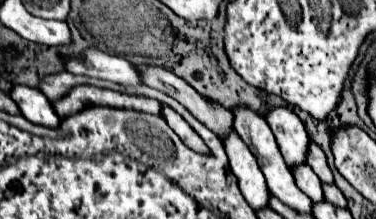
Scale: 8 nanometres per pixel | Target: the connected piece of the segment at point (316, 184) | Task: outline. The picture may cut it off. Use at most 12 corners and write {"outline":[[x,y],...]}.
{"outline":[[292,170],[298,188],[314,202],[324,202],[322,182],[310,170]]}

